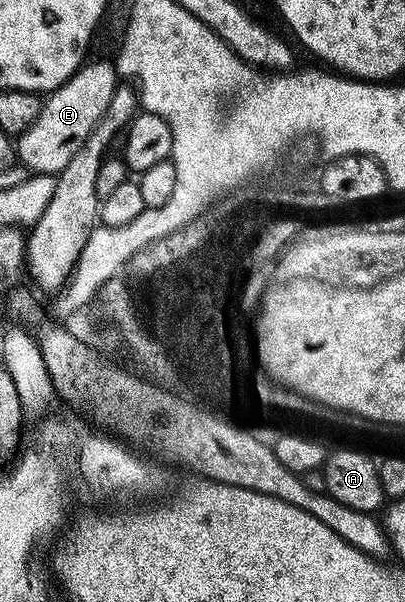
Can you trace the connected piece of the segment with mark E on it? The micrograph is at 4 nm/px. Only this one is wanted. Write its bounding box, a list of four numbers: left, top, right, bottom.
[18,62,117,175]

